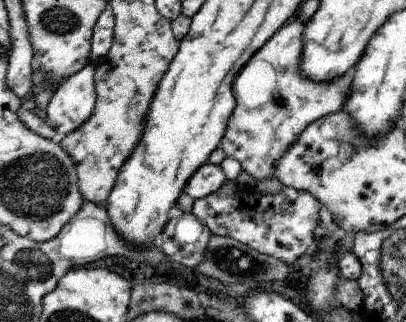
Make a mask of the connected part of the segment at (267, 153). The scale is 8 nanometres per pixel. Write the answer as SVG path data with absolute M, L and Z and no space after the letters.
M293 20L281 26L247 62L233 84L235 111L227 122L220 148L227 158L235 158L242 170L257 181L273 178L275 164L283 157L283 152L299 140L301 132L311 122L327 114L339 113L351 88L355 67L343 76L321 84L315 84L311 78L301 74L299 62L303 54L304 24Z

